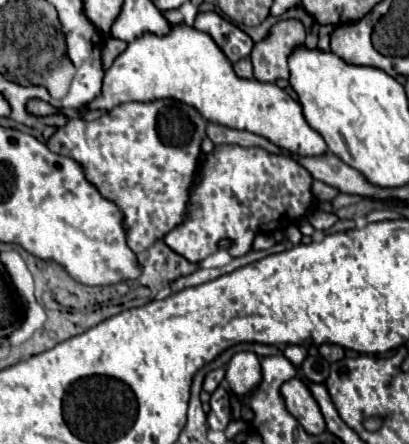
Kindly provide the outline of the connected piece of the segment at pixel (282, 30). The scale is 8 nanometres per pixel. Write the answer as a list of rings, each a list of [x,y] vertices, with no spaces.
[[[282,20],[272,30],[264,42],[254,44],[250,54],[254,66],[254,78],[258,82],[276,82],[278,78],[288,78],[288,56],[306,38],[306,30],[298,20]]]

